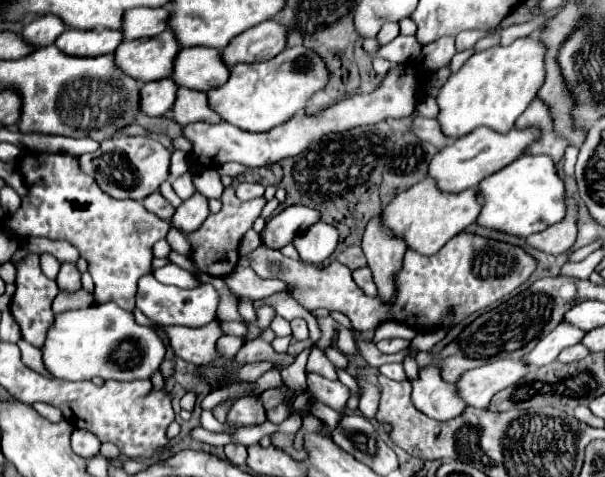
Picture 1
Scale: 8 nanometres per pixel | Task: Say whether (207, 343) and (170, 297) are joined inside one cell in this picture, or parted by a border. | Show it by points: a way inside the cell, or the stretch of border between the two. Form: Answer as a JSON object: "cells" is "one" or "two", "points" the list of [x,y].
{"cells":"two","points":[[136,308],[139,308],[151,321],[154,321],[159,326],[182,325],[185,327],[202,327],[216,320],[216,318]]}

